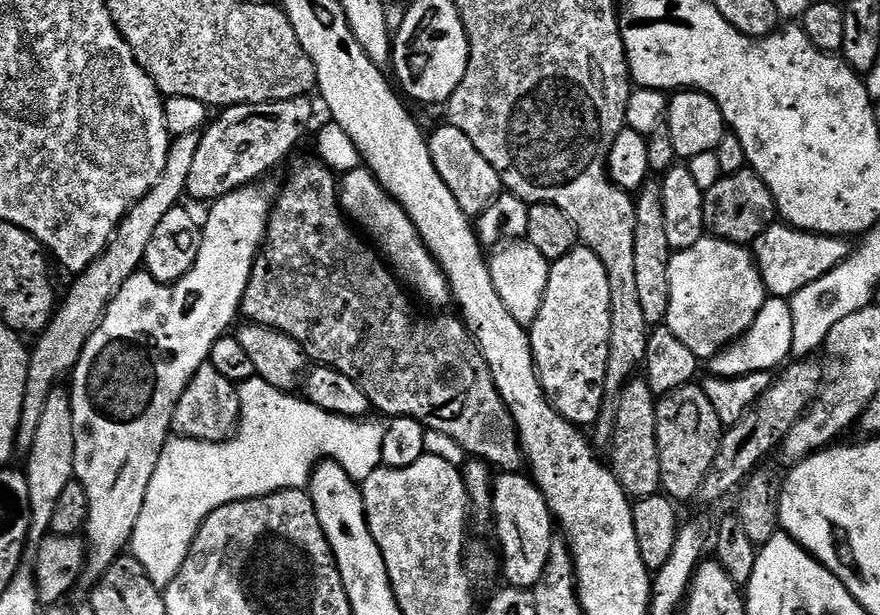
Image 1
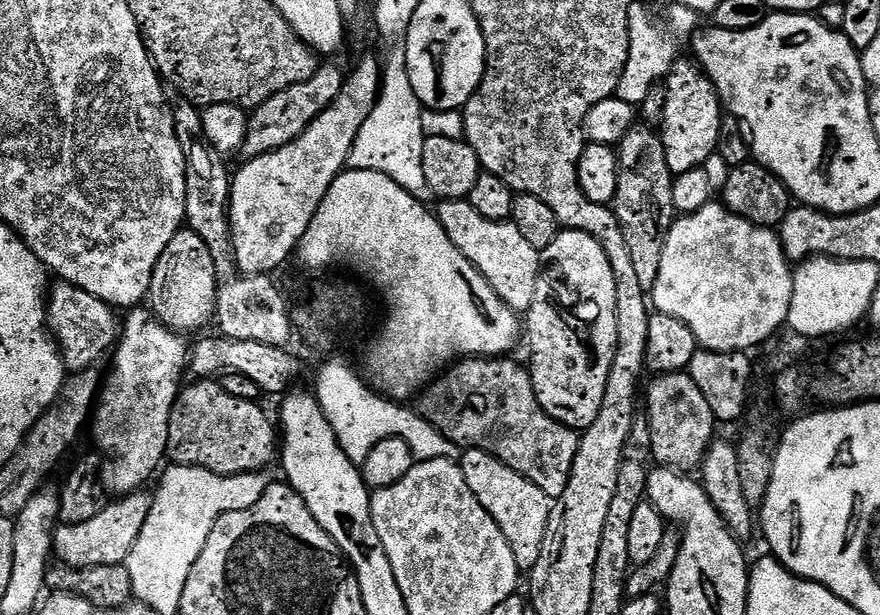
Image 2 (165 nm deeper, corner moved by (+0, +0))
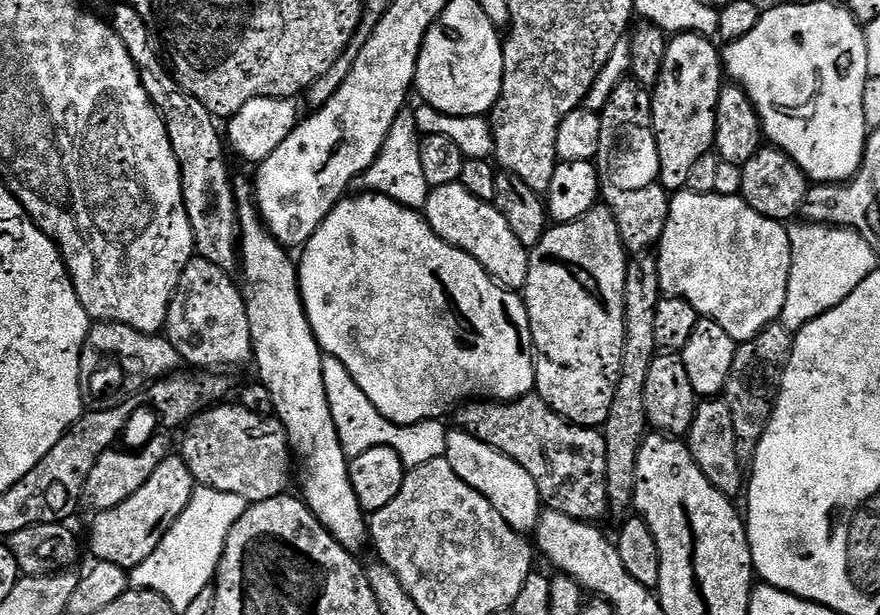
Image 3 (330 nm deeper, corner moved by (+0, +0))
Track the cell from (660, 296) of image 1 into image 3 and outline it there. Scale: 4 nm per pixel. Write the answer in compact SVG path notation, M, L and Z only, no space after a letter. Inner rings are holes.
M625 78L614 86L613 94L600 113L602 142L595 158L600 172L603 203L616 215L620 237L629 253L644 254L659 245L668 221L670 193L660 184L658 142L654 134L652 92L639 82Z

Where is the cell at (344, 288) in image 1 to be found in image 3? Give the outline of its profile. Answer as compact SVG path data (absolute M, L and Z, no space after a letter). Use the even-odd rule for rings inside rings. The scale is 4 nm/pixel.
M529 394L520 400L497 402L487 398L476 398L465 402L455 409L455 427L461 432L478 438L478 442L486 442L494 450L514 458L534 478L540 491L541 501L551 511L561 512L575 520L600 522L603 516L609 515L608 495L606 494L606 442L603 431L599 427L583 428L565 420L552 409L539 394Z

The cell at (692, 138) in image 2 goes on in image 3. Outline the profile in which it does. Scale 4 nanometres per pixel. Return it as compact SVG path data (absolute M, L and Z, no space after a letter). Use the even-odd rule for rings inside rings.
M683 32L668 41L662 74L652 92L654 134L658 142L660 184L670 194L687 189L690 170L716 143L716 111L722 87L722 52L698 33Z

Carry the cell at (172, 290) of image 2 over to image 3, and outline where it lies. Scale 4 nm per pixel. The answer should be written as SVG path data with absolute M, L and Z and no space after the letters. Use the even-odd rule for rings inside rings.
M192 259L184 266L180 281L176 287L174 298L168 307L168 317L164 323L166 338L175 346L185 365L196 370L232 370L239 364L253 359L252 335L250 334L250 318L248 307L244 304L244 294L239 283L232 281L229 273L223 272L214 262Z

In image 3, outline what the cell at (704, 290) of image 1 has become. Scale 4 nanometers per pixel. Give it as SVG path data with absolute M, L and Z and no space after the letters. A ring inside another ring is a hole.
M687 190L675 193L671 197L668 206L668 221L666 222L666 230L662 234L658 245L658 257L656 260L660 274L661 293L664 296L677 296L686 302L690 302L690 306L694 306L694 310L700 317L718 322L718 326L722 326L722 330L726 330L726 334L730 334L730 338L734 338L737 342L754 338L769 324L777 323L782 314L782 306L786 306L786 290L790 282L790 266L792 265L792 247L788 237L788 228L779 220L771 220L762 214L758 214L758 210L750 210L750 206L740 195L718 196Z

